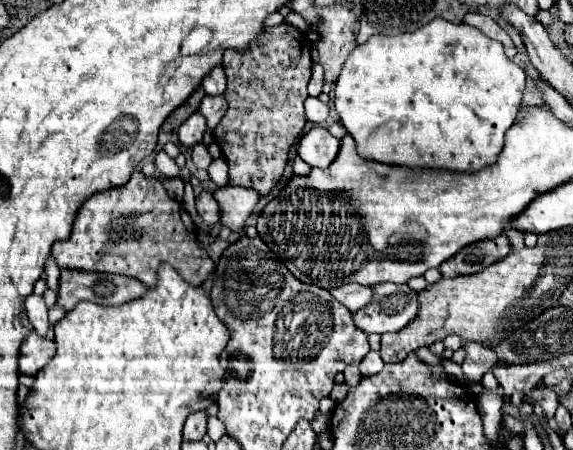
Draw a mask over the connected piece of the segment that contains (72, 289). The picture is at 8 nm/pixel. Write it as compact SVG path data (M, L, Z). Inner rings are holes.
M62 268L56 304L64 312L70 312L80 300L96 302L102 306L116 306L142 296L142 292L146 292L146 286L130 276Z

